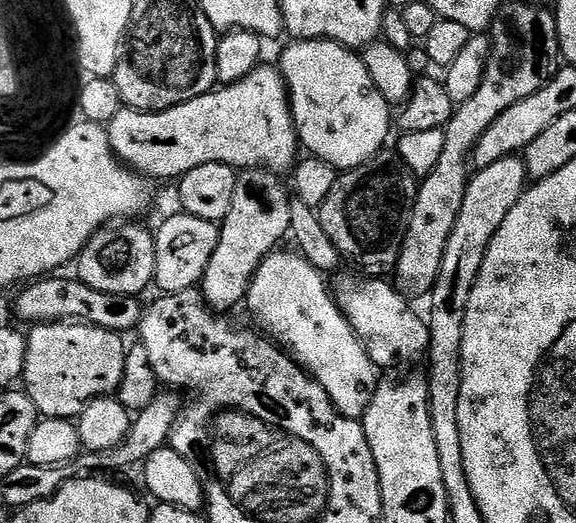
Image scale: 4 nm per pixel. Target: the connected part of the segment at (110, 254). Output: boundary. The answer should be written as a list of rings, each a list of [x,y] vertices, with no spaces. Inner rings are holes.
[[[111,223],[102,226],[98,232],[92,235],[92,239],[82,249],[76,258],[78,265],[77,280],[83,281],[88,287],[96,291],[104,291],[112,295],[142,295],[146,288],[151,288],[154,279],[154,239],[155,234],[150,233],[142,223]]]

